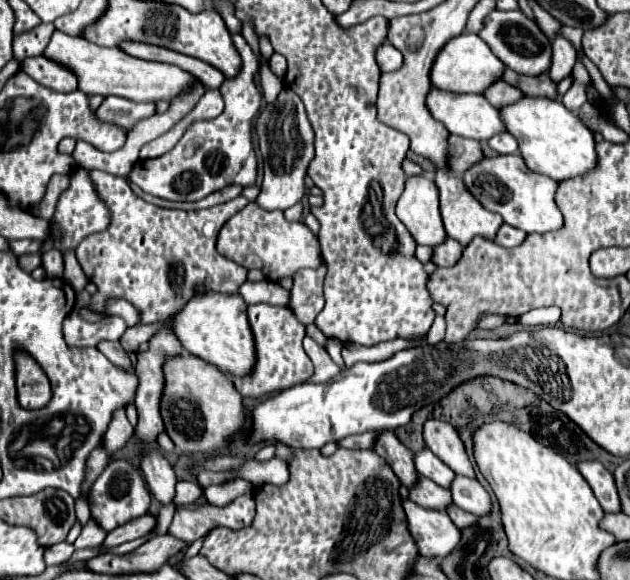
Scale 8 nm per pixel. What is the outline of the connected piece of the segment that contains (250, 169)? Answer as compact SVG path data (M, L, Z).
M234 34L234 44L244 60L244 68L236 80L224 80L222 96L226 102L224 112L214 120L196 120L192 122L178 144L164 156L154 160L138 160L128 174L128 182L142 188L146 194L164 198L164 200L182 200L196 202L208 194L228 186L252 186L256 180L256 152L252 144L252 122L262 104L262 92L256 84L256 76L262 68L262 62L268 60L262 54L252 52L248 42Z

